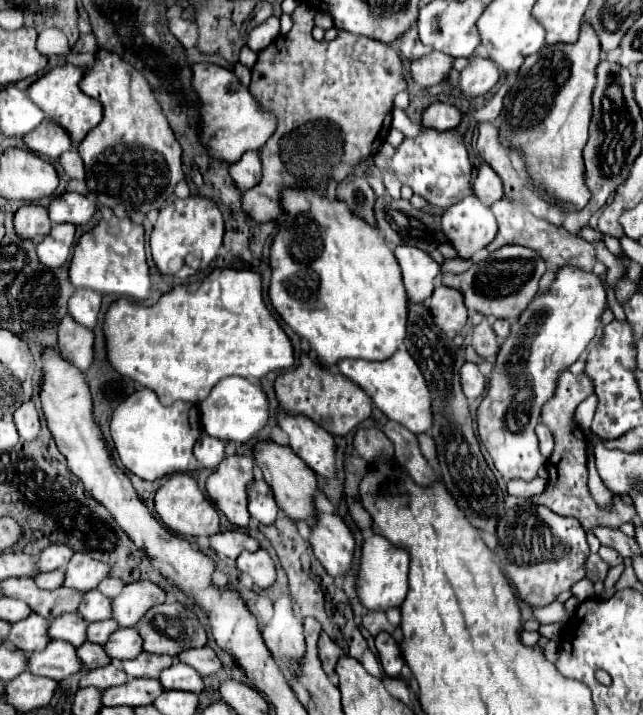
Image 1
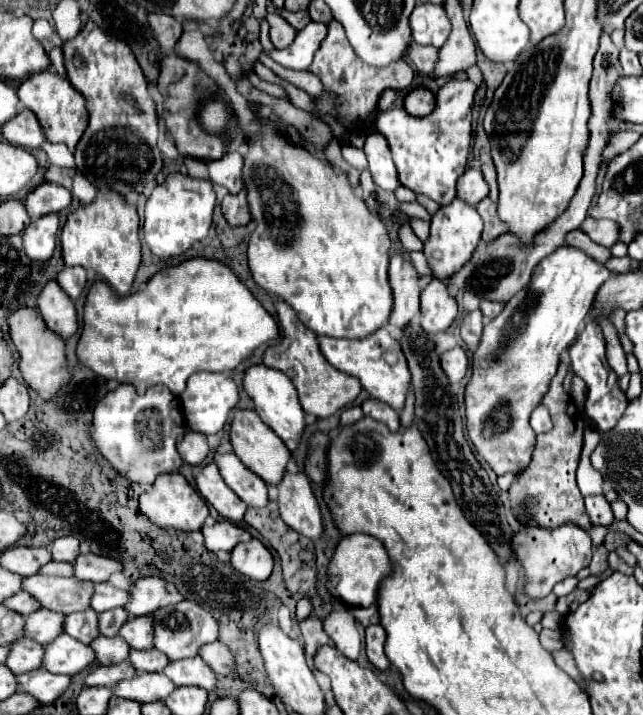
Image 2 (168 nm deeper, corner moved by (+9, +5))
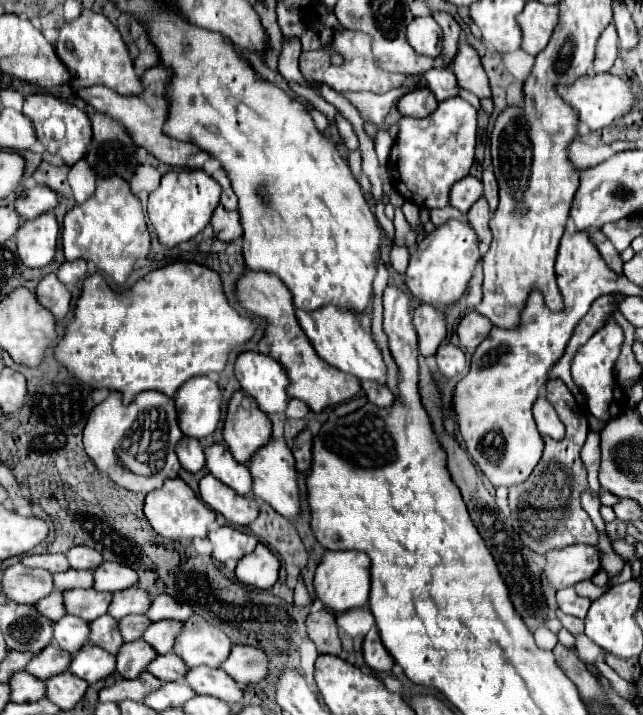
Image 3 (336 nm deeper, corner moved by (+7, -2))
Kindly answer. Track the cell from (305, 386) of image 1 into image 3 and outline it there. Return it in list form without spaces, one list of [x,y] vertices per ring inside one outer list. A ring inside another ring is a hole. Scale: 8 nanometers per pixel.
[[[247,270],[245,276],[237,282],[237,296],[239,296],[239,302],[243,308],[247,308],[249,312],[253,312],[269,322],[267,332],[265,332],[263,340],[259,342],[257,350],[265,356],[271,356],[285,368],[285,372],[289,376],[287,392],[291,398],[305,402],[313,412],[323,412],[325,408],[343,404],[345,400],[351,400],[359,394],[361,384],[355,376],[349,376],[345,372],[339,372],[337,368],[331,368],[325,360],[321,360],[317,356],[315,348],[307,340],[305,332],[299,326],[297,316],[295,316],[293,296],[277,276]]]

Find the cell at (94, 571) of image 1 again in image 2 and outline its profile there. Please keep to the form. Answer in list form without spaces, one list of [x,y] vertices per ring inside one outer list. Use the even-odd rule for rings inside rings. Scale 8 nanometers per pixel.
[[[87,553],[81,555],[75,561],[75,577],[77,579],[87,579],[93,583],[101,583],[101,581],[109,581],[109,577],[117,571],[123,569],[121,561],[115,561],[111,557],[103,557],[103,555],[95,555],[95,553]]]

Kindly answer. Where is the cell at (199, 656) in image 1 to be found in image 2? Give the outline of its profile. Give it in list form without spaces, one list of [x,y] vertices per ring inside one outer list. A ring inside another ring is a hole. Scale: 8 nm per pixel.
[[[215,641],[215,643],[209,643],[201,649],[201,657],[203,661],[209,663],[209,667],[219,675],[219,677],[225,677],[229,673],[233,673],[235,669],[235,657],[231,653],[231,649],[221,643],[221,641]]]

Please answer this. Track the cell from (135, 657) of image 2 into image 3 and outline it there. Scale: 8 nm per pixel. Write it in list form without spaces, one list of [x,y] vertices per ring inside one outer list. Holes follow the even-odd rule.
[[[163,654],[163,656],[157,656],[149,666],[147,670],[157,676],[159,680],[163,682],[183,682],[185,678],[185,664],[181,658],[177,658],[175,654]]]

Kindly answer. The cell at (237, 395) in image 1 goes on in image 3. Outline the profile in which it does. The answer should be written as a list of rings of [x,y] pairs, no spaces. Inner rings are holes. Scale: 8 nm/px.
[[[197,376],[187,380],[175,398],[183,434],[191,438],[205,438],[213,434],[221,420],[221,402],[221,390],[211,378]]]

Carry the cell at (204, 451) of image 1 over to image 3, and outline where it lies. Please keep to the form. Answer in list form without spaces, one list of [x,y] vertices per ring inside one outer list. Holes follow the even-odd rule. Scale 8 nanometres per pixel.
[[[183,436],[183,440],[179,440],[179,448],[175,448],[175,452],[187,472],[195,474],[205,466],[205,450],[199,444],[199,440],[195,440],[195,438]]]

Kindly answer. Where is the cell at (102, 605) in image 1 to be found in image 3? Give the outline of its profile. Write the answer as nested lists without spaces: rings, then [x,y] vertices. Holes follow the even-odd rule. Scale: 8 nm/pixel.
[[[133,586],[133,588],[119,590],[113,594],[107,614],[111,614],[115,620],[129,616],[129,614],[145,614],[149,604],[151,604],[151,596],[145,590]]]

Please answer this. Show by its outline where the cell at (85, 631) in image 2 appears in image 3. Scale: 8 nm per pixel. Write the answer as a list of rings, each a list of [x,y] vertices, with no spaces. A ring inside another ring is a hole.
[[[105,614],[105,616],[99,616],[97,620],[89,622],[89,642],[95,646],[101,646],[109,654],[115,654],[119,650],[119,646],[123,644],[115,618]]]

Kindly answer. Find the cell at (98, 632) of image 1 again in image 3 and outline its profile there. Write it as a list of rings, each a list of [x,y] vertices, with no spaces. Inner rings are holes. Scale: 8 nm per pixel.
[[[125,616],[119,620],[119,632],[123,636],[123,642],[133,642],[139,640],[143,630],[151,624],[149,618],[145,616]]]

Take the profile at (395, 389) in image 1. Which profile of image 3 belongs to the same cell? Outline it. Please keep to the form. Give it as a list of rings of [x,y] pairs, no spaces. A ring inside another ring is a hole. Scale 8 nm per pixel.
[[[327,306],[317,312],[301,312],[301,310],[295,310],[295,312],[313,348],[327,364],[331,364],[341,372],[357,376],[359,380],[369,380],[379,386],[387,386],[387,366],[383,362],[379,346],[373,340],[371,318],[367,314],[341,312],[335,306]]]

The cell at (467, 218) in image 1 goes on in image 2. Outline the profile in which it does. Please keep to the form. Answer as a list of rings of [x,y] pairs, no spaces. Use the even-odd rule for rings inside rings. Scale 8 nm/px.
[[[453,199],[449,205],[441,207],[433,215],[429,239],[423,243],[423,253],[427,257],[431,277],[439,279],[439,281],[445,281],[453,273],[457,273],[471,259],[471,253],[475,251],[475,247],[481,239],[481,229],[483,229],[483,221],[481,221],[479,213],[475,211],[475,207],[467,205],[465,201]]]

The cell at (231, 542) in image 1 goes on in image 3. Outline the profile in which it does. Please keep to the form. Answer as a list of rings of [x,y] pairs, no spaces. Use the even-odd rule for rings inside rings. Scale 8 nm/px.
[[[221,526],[221,528],[211,528],[207,536],[213,544],[213,558],[219,562],[227,560],[239,560],[241,556],[249,554],[255,550],[259,540],[255,536],[249,536],[237,528],[231,526]]]

